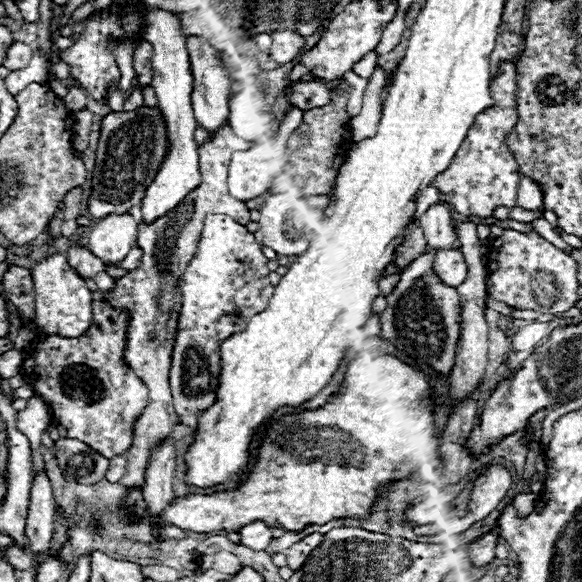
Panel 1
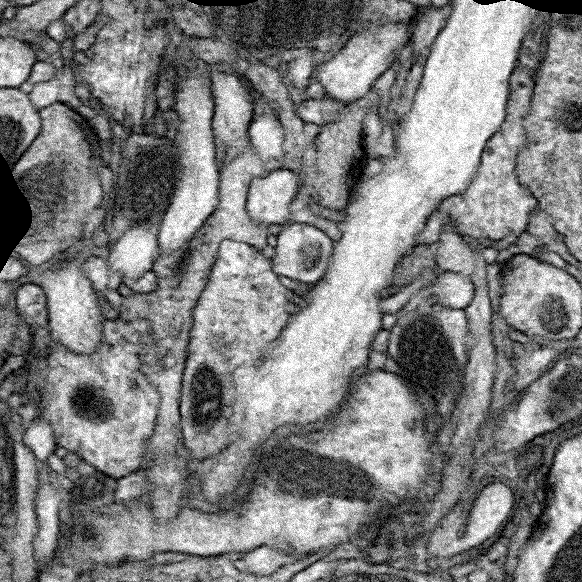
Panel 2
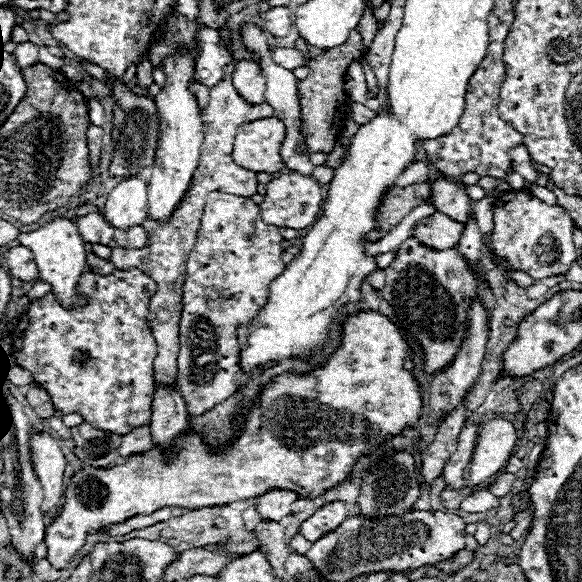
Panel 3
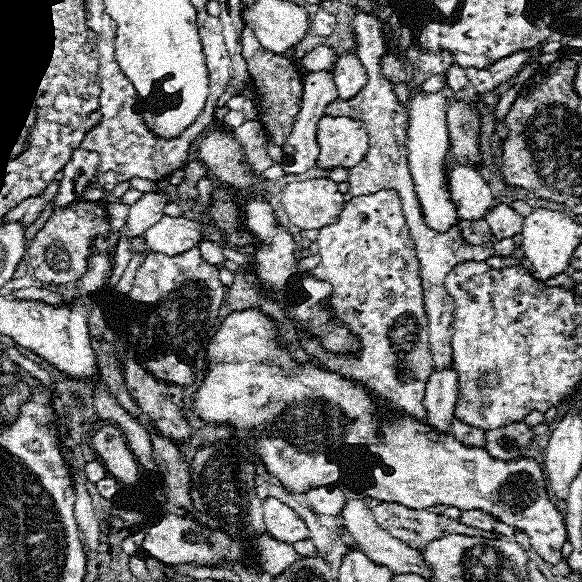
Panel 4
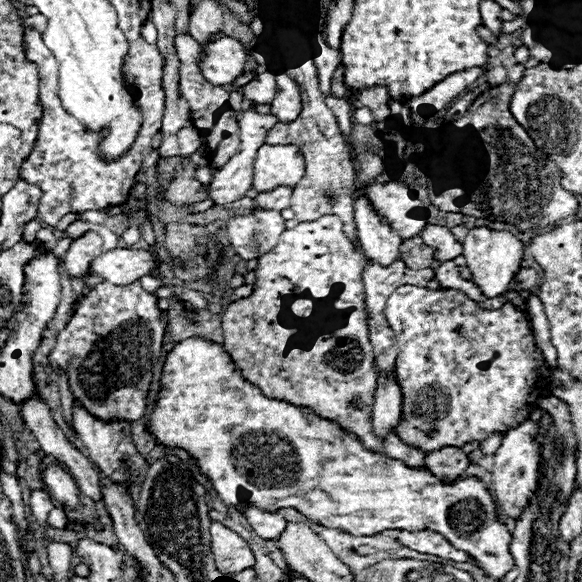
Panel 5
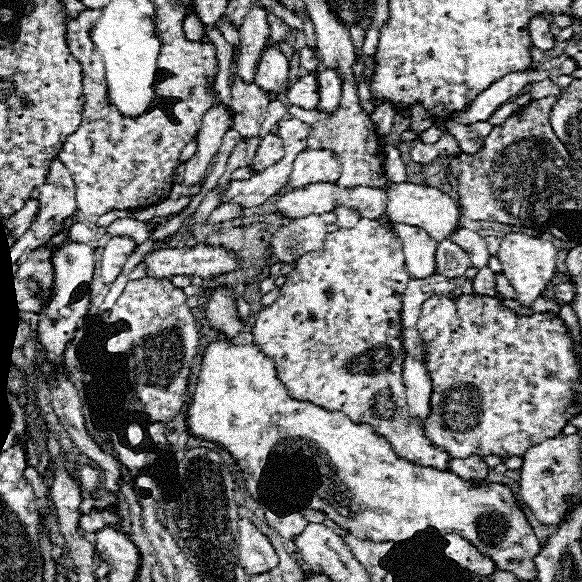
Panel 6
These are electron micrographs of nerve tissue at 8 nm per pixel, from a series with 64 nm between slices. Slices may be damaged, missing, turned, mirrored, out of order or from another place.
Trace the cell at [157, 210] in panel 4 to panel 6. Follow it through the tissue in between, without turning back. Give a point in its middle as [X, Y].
[115, 255]

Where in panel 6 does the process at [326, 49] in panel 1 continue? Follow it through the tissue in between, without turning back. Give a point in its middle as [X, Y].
[272, 74]

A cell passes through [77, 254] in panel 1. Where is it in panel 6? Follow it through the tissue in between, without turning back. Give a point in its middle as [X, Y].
[475, 247]

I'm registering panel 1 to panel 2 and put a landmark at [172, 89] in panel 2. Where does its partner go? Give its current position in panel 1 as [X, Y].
[149, 66]

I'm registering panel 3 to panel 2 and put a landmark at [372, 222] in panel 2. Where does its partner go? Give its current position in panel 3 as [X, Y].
[359, 165]

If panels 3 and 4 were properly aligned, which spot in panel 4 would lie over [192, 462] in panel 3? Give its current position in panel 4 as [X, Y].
[418, 461]

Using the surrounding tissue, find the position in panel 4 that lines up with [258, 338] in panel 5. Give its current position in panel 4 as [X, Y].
[314, 310]

